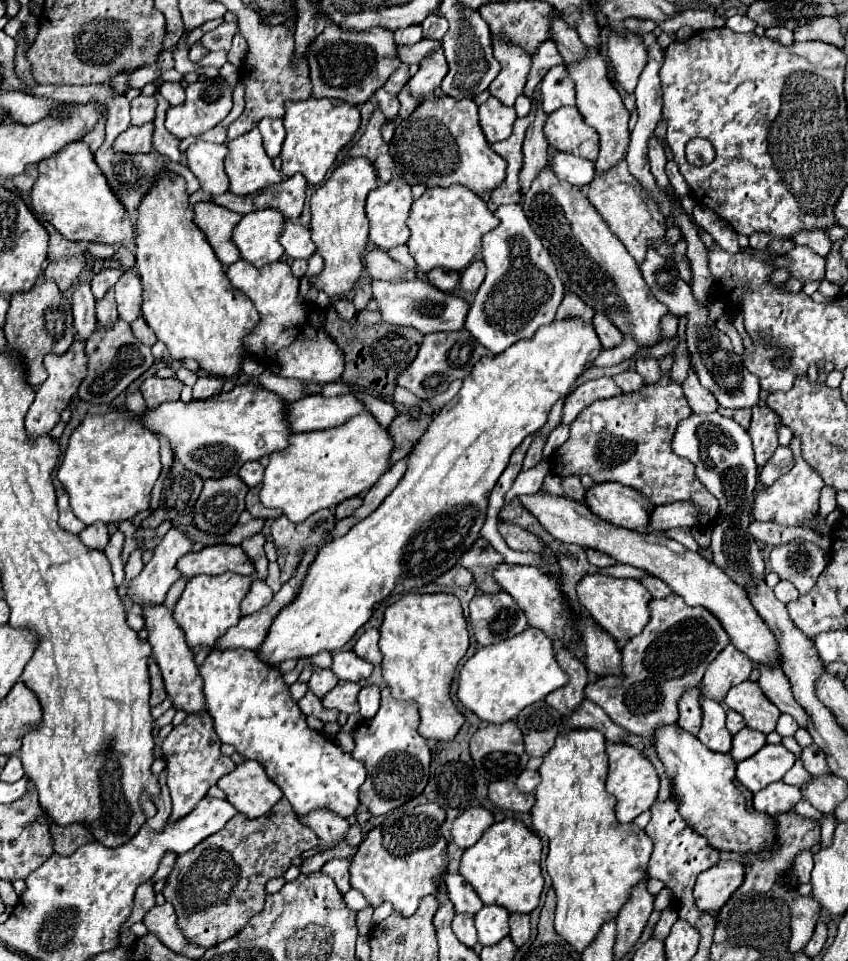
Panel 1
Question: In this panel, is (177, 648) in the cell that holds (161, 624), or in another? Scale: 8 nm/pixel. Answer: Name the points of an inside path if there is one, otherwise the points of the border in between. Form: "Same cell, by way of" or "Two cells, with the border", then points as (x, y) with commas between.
Same cell, by way of (177, 647)

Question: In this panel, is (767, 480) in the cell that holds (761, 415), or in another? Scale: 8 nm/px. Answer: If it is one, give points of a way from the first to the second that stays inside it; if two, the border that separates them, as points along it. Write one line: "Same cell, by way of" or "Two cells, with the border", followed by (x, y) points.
Two cells, with the border (759, 469), (762, 469), (768, 463), (768, 460), (770, 460), (770, 458), (772, 458), (772, 456), (776, 453), (776, 450), (779, 446)

